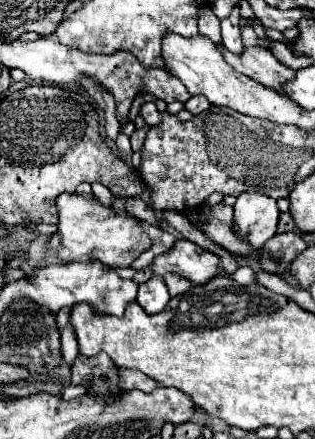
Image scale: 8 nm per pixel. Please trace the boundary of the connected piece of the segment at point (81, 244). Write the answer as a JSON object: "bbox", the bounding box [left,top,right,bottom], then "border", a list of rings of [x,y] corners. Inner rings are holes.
{"bbox":[56,194,150,268],"border":[[[62,194],[62,196],[58,196],[56,198],[56,208],[58,208],[58,236],[60,236],[60,246],[58,246],[58,258],[62,260],[62,262],[88,262],[88,260],[100,260],[102,264],[106,264],[106,266],[110,266],[110,268],[124,268],[124,266],[130,266],[142,252],[146,252],[148,248],[150,248],[150,238],[142,232],[142,228],[140,228],[140,224],[138,224],[138,220],[136,218],[132,218],[132,216],[124,216],[126,212],[116,212],[114,208],[104,208],[94,196],[78,196],[78,194]]]}

